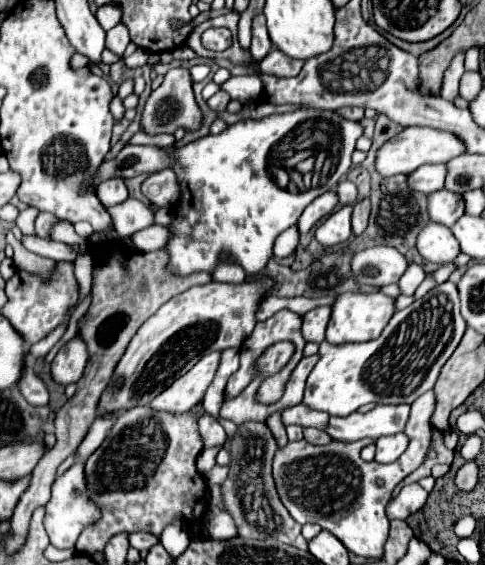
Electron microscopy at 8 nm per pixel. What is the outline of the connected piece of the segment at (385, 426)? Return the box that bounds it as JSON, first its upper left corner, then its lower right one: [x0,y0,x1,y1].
[326,405,410,443]

